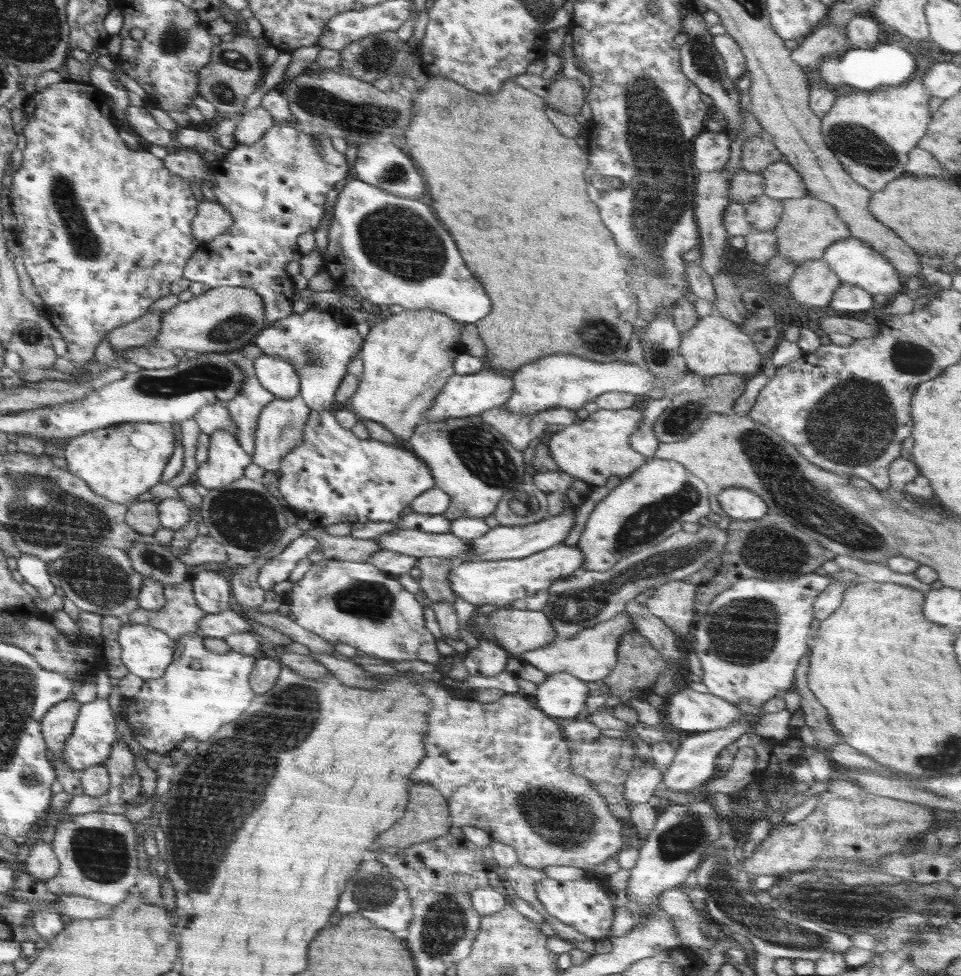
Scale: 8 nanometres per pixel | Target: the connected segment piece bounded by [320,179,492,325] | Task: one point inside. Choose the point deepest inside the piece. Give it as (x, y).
(390, 250)

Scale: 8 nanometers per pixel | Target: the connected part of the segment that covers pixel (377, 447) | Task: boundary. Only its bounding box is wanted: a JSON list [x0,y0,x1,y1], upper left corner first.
[278,410,435,529]

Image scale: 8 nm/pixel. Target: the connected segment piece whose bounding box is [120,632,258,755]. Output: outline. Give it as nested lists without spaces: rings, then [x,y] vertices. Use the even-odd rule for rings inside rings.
[[[196,632],[181,636],[176,643],[181,651],[180,659],[174,659],[160,678],[144,681],[138,694],[126,697],[120,707],[121,718],[132,729],[138,744],[162,755],[168,755],[184,738],[194,736],[199,742],[210,739],[214,732],[218,732],[218,728],[238,719],[257,696],[249,683],[249,676],[258,655],[232,649],[222,655],[212,653],[204,647],[202,635]]]

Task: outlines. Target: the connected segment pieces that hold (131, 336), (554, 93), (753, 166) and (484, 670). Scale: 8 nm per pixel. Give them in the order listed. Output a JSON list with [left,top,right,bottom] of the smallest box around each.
[[107,312,161,350],[545,75,585,117],[740,137,782,173],[464,636,510,676]]

